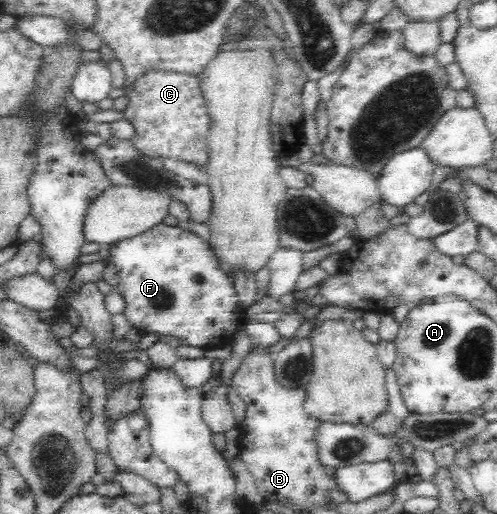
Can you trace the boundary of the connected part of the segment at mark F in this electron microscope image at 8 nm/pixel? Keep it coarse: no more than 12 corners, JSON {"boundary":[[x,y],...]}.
{"boundary":[[162,223],[109,249],[133,327],[226,347],[232,278]]}

